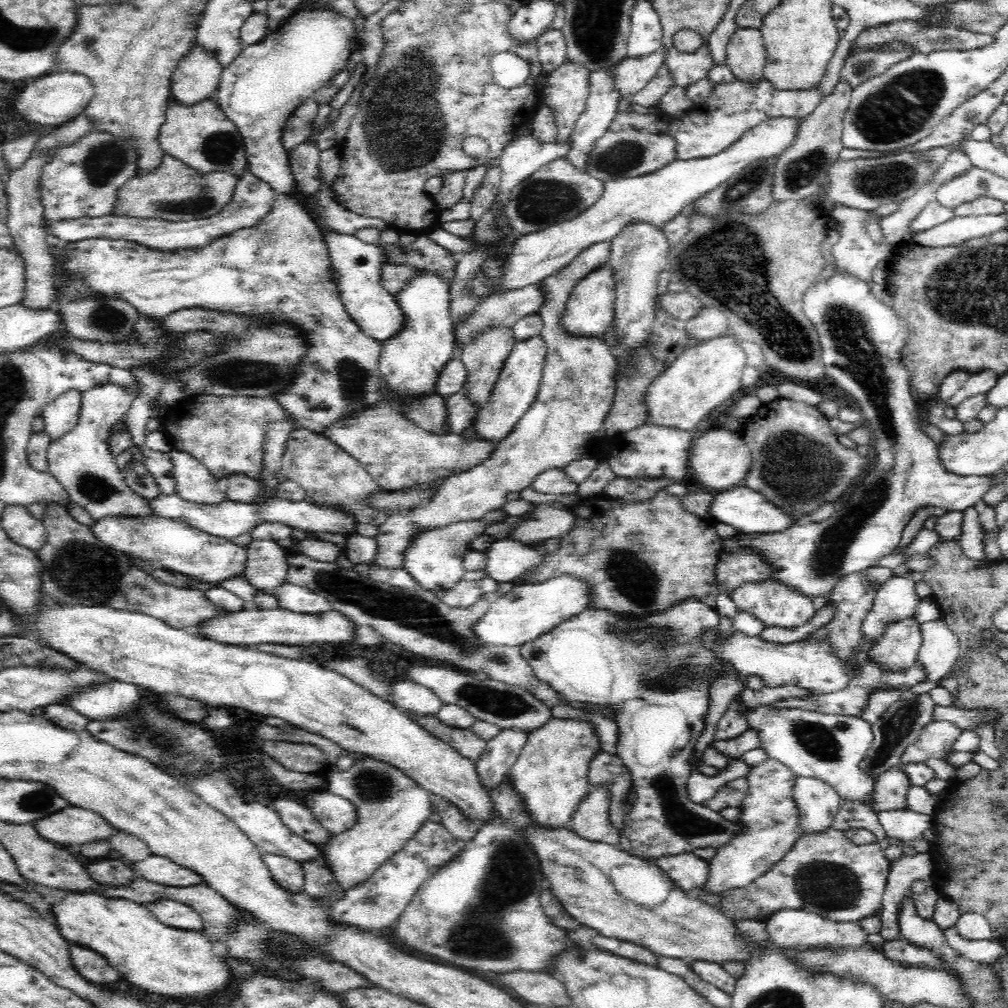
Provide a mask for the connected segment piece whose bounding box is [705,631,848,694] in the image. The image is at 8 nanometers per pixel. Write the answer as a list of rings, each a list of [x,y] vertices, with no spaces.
[[[716,632],[706,638],[707,648],[711,648],[720,660],[726,659],[734,664],[740,674],[756,673],[766,677],[767,686],[778,686],[793,680],[799,682],[799,686],[832,694],[848,687],[848,678],[842,671],[842,665],[830,655],[828,647],[814,645],[814,642],[812,645],[806,645],[806,642],[801,641],[796,645],[776,647],[776,645],[766,645],[761,637],[748,639],[738,632],[730,641],[714,641]]]

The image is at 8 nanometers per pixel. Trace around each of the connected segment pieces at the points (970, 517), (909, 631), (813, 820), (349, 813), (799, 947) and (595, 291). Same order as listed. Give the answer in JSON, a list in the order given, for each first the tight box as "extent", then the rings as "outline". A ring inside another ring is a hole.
[{"extent":[957,507,985,559],"outline":[[[976,507],[965,508],[962,512],[961,535],[957,539],[960,548],[974,559],[983,558],[985,532]]]},{"extent":[864,618,922,676],"outline":[[[900,618],[884,623],[878,636],[867,638],[864,661],[874,665],[881,676],[908,674],[916,665],[922,634],[915,618]]]},{"extent":[794,777,842,833],"outline":[[[798,777],[794,797],[798,799],[802,813],[802,827],[808,833],[824,831],[837,815],[842,795],[828,779]]]},{"extent":[302,791,358,836],"outline":[[[318,791],[302,801],[331,836],[352,830],[358,824],[358,807],[350,799]]]},{"extent":[766,910,869,952],"outline":[[[782,910],[766,922],[766,927],[776,946],[793,952],[858,952],[860,948],[867,946],[869,941],[867,932],[864,932],[857,922],[832,922],[819,914],[803,910]]]},{"extent":[559,266,617,340],"outline":[[[604,266],[597,272],[592,272],[573,289],[570,296],[567,296],[559,316],[559,328],[575,340],[580,340],[580,338],[601,338],[614,323],[617,296],[615,288],[614,275],[612,275],[610,266]]]}]

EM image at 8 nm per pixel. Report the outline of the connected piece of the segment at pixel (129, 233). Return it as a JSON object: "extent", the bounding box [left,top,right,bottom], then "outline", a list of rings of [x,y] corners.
{"extent":[43,172,274,250],"outline":[[[246,172],[239,178],[238,185],[232,192],[231,202],[210,217],[182,223],[162,220],[114,219],[108,216],[72,218],[56,220],[56,222],[45,219],[43,229],[48,236],[54,236],[58,240],[70,243],[92,240],[92,238],[128,239],[162,250],[182,250],[183,248],[206,246],[206,243],[212,242],[215,238],[228,234],[230,231],[254,226],[268,212],[274,193],[266,183],[258,181],[258,178],[252,177],[250,173]]]}

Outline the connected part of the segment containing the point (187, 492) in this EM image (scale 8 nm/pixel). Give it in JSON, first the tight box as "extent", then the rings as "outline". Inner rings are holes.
{"extent":[168,448,226,504],"outline":[[[172,448],[168,452],[178,494],[187,501],[218,504],[226,493],[218,489],[217,478],[192,453]]]}

